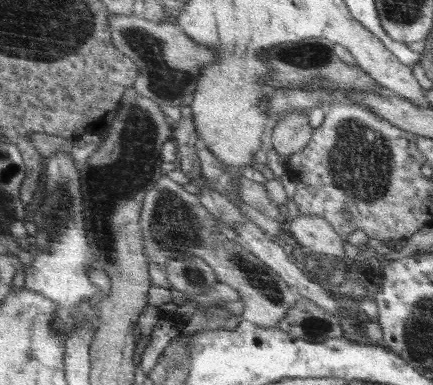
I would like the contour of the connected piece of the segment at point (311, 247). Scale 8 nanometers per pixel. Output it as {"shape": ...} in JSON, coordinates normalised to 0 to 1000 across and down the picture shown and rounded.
{"shape":[[[693,556],[677,571],[658,574],[658,595],[704,644],[709,660],[748,657],[792,670],[794,616],[771,600],[771,592],[730,556]]]}

